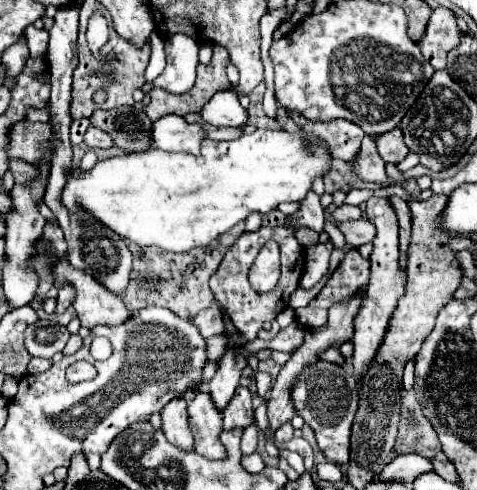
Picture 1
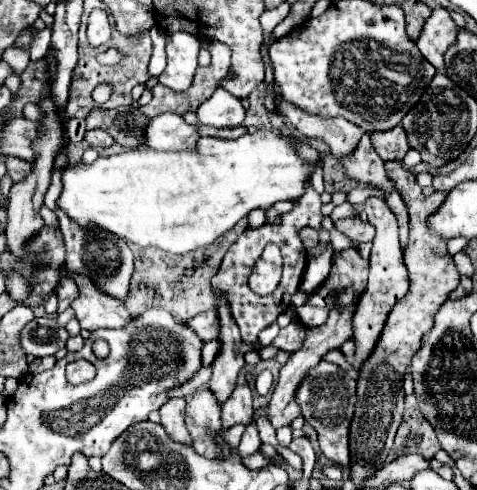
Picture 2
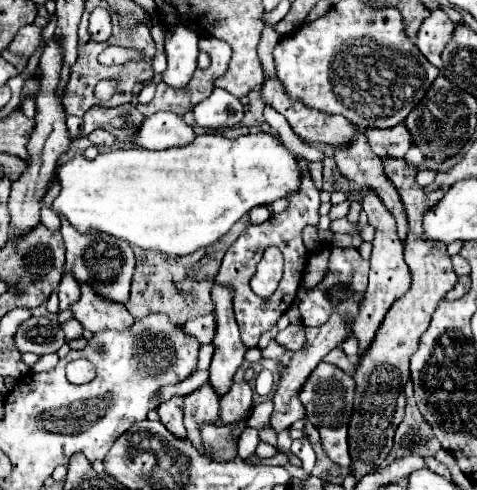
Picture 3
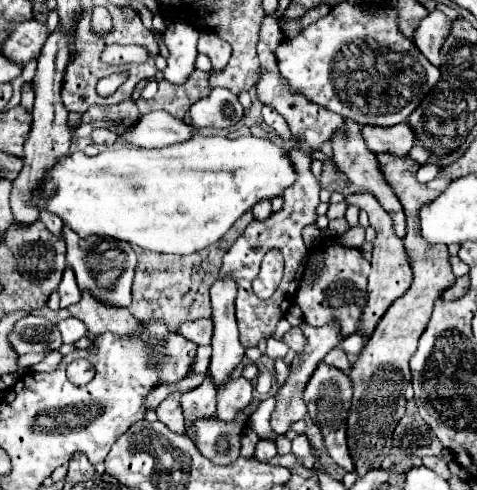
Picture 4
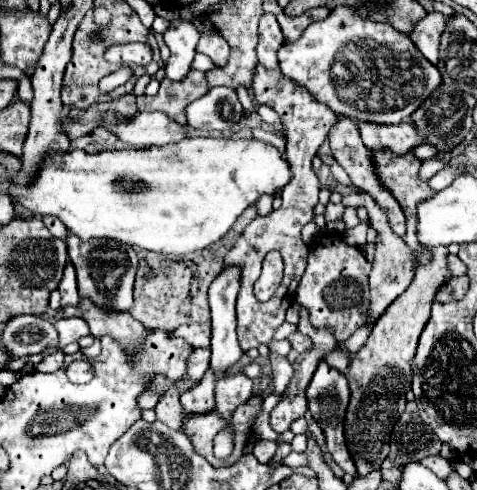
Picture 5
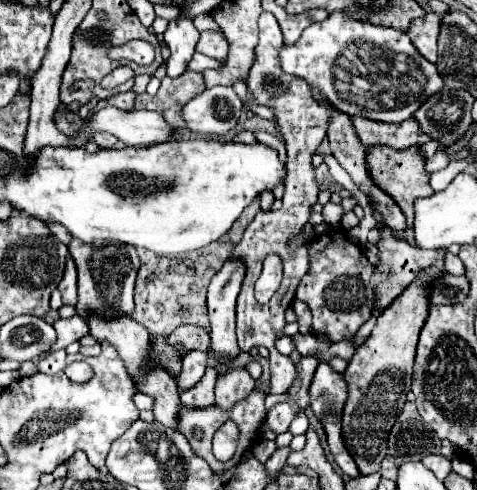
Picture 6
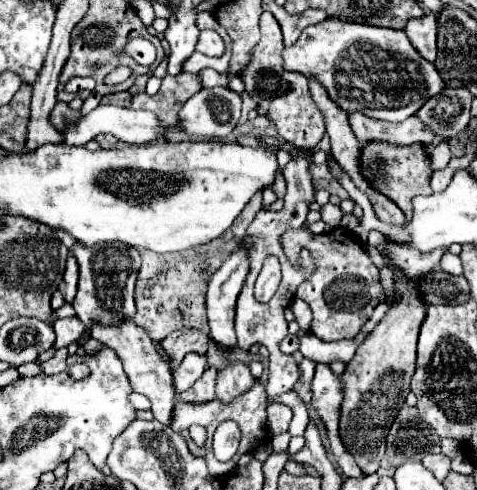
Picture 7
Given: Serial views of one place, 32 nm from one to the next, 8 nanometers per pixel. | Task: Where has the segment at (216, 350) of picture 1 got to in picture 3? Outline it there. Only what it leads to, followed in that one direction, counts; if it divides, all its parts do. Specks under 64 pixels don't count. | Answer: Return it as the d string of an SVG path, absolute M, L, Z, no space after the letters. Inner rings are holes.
M206 344L200 348L200 354L198 354L198 370L208 370L210 360L212 360L212 344Z

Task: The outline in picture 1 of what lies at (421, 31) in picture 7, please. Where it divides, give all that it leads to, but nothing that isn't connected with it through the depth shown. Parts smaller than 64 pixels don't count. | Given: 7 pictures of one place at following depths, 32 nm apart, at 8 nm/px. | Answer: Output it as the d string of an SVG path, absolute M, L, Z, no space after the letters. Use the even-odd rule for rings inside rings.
M442 6L436 8L428 20L422 40L418 42L424 58L436 70L444 70L444 56L456 46L456 42L460 42L460 38L452 10Z

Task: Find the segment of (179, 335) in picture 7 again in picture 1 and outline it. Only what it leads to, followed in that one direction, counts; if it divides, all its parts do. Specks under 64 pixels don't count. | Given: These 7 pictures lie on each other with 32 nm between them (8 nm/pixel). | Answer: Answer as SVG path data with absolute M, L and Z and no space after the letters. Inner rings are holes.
M212 304L212 308L200 312L192 322L194 322L194 326L200 330L200 334L206 340L216 336L216 334L220 334L224 330L222 320L220 320L220 306L218 304Z

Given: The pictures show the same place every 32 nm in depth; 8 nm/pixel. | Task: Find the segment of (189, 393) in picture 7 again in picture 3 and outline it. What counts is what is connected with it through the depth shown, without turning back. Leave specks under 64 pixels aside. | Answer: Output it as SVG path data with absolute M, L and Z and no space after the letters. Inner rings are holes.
M204 384L202 388L194 390L192 394L184 396L184 424L188 430L188 440L202 452L198 424L214 422L218 424L218 398L212 384Z

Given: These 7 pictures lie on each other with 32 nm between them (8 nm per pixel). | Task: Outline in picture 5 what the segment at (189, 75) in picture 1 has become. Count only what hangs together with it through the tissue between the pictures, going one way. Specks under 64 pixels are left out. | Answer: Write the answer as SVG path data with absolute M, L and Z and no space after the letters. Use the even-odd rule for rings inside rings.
M172 22L164 32L164 42L170 48L170 58L166 62L166 76L170 80L180 80L188 74L192 58L196 54L198 30L192 22Z

